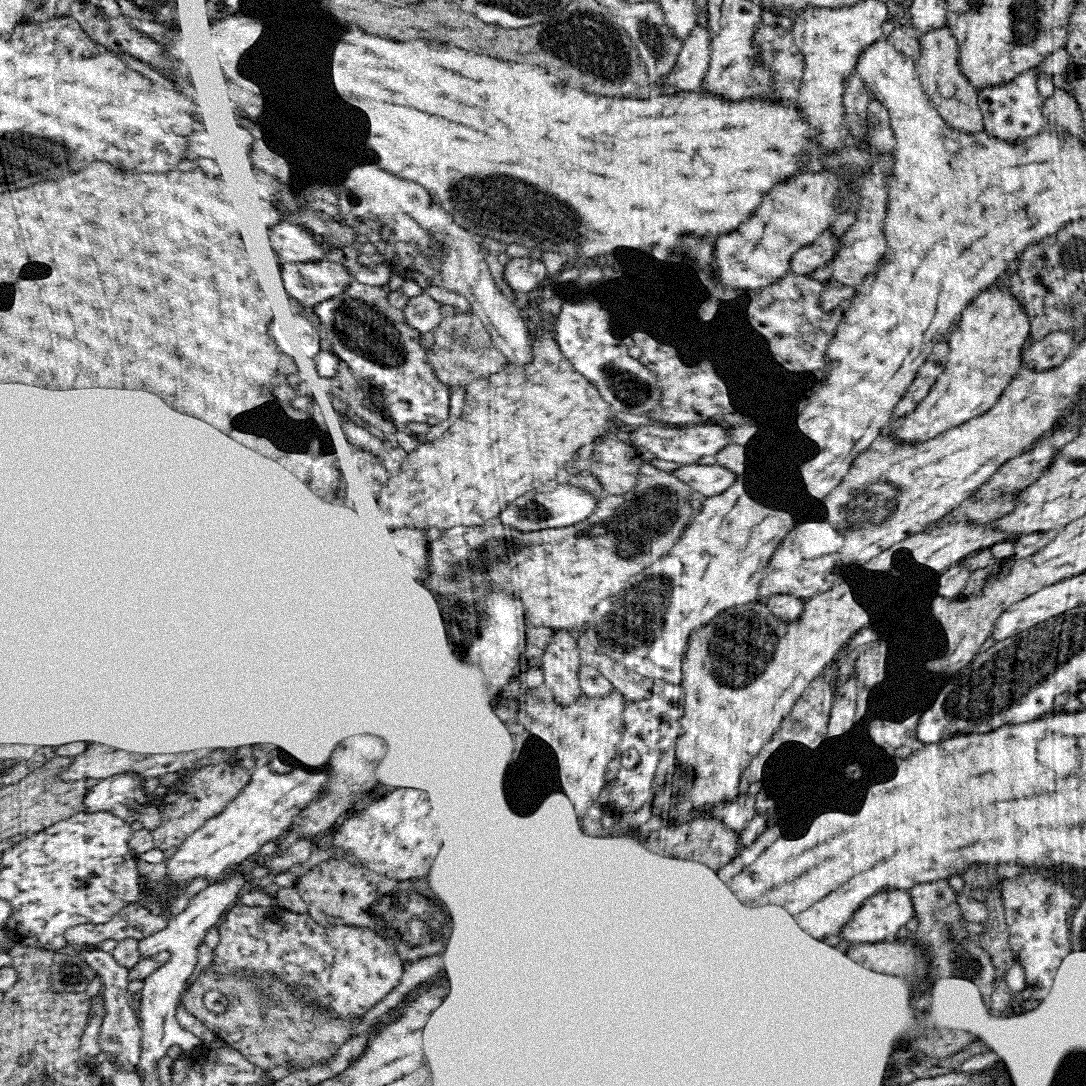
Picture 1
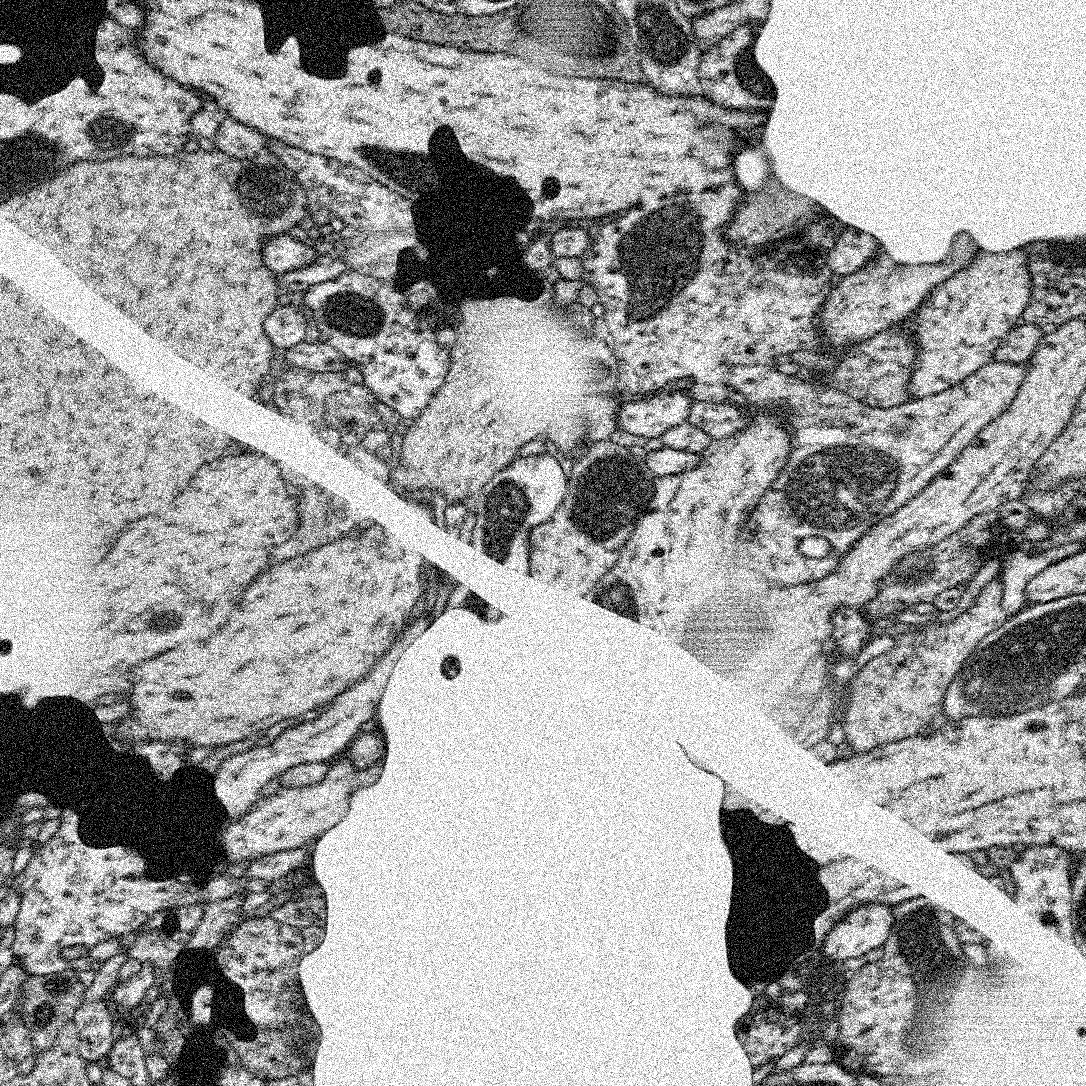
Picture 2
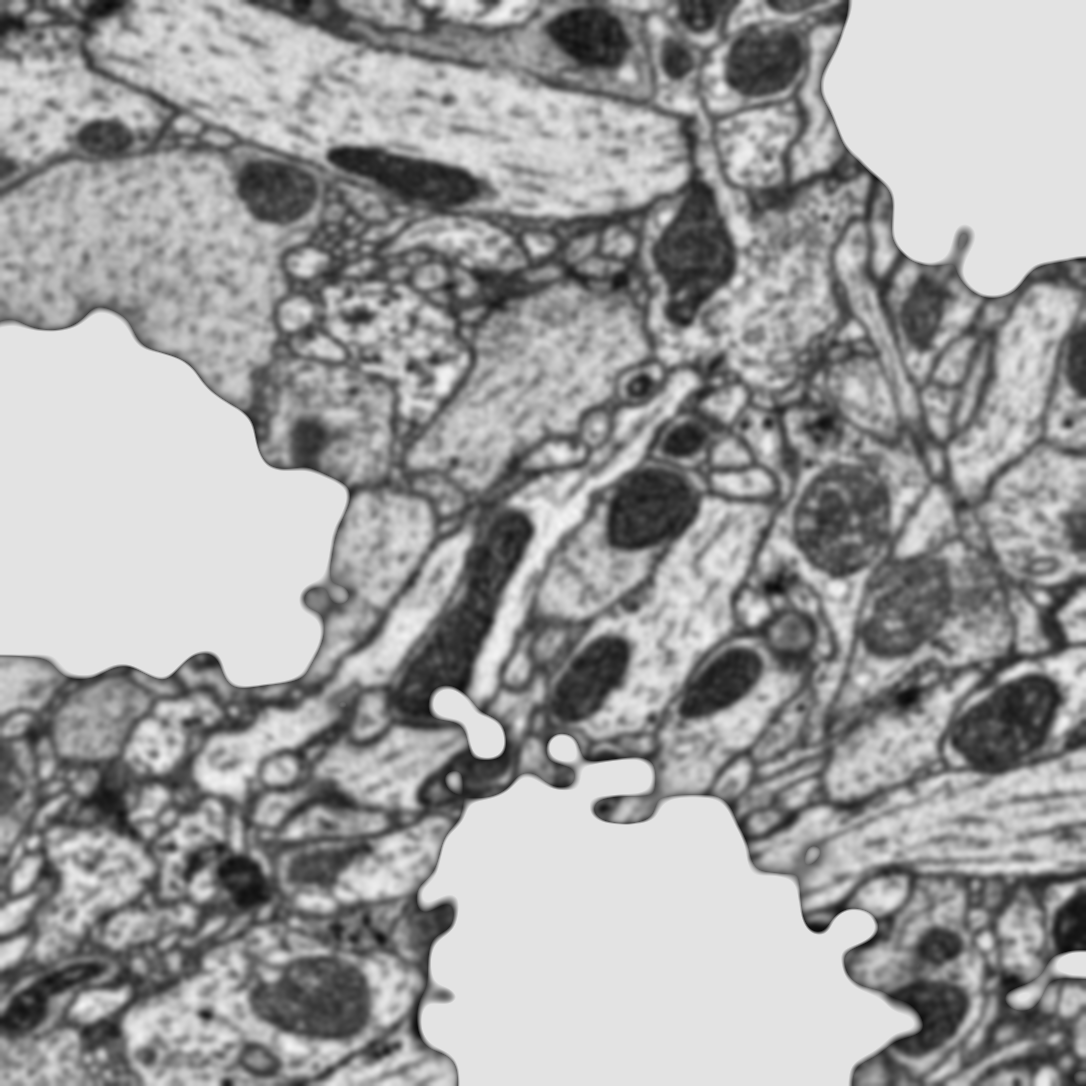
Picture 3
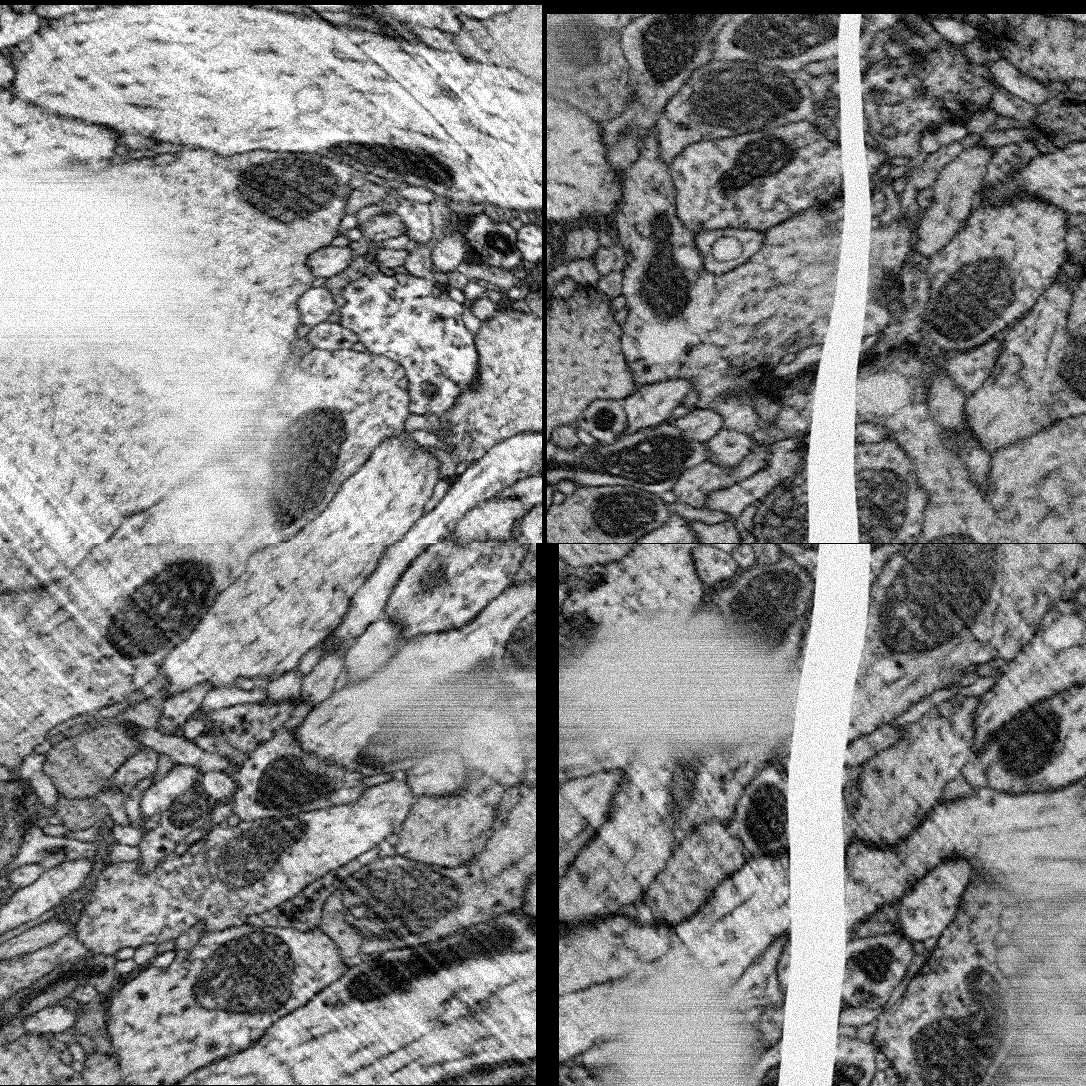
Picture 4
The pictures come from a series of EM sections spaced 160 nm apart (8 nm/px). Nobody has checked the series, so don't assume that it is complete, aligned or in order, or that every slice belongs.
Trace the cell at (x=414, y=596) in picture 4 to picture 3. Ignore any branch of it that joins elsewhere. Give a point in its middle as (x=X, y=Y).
(x=517, y=675)

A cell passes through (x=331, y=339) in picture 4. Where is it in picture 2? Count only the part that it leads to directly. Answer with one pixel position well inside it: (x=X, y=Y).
(x=321, y=358)

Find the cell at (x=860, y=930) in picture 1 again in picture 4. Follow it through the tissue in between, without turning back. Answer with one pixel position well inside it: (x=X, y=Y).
(x=928, y=909)

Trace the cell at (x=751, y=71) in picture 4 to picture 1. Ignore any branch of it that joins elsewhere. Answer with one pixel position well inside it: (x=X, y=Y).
(x=734, y=9)

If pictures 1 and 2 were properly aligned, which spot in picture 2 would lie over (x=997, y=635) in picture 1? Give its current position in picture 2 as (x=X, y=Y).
(x=1013, y=617)

